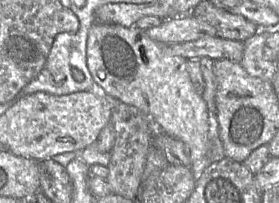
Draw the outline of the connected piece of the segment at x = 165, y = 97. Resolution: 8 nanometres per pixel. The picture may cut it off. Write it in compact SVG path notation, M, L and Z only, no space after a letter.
M94 23L88 35L87 66L97 90L104 96L111 101L121 101L138 108L159 125L164 134L182 141L189 148L190 169L197 181L197 178L212 163L208 158L208 152L211 148L211 141L219 137L219 125L216 114L209 112L205 100L190 79L187 59L175 55L168 44L151 39L144 30L137 26L124 27L118 24Z

